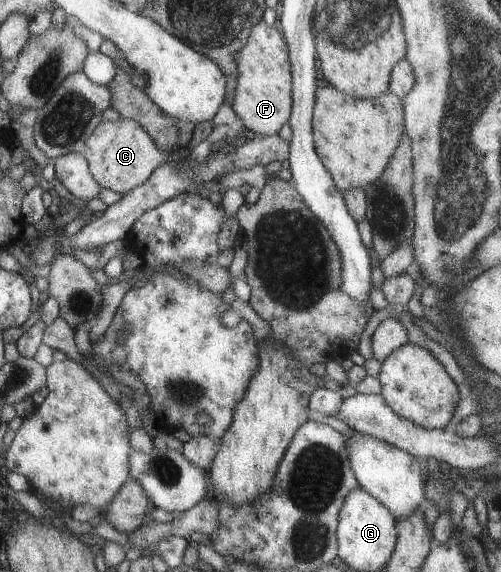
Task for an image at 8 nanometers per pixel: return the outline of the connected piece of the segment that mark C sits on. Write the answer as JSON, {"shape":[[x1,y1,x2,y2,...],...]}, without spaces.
{"shape":[[129,118,100,122,84,143,82,153,94,180,102,188,110,188,121,195,141,185,158,166,166,162,166,154,156,146,147,130]]}

